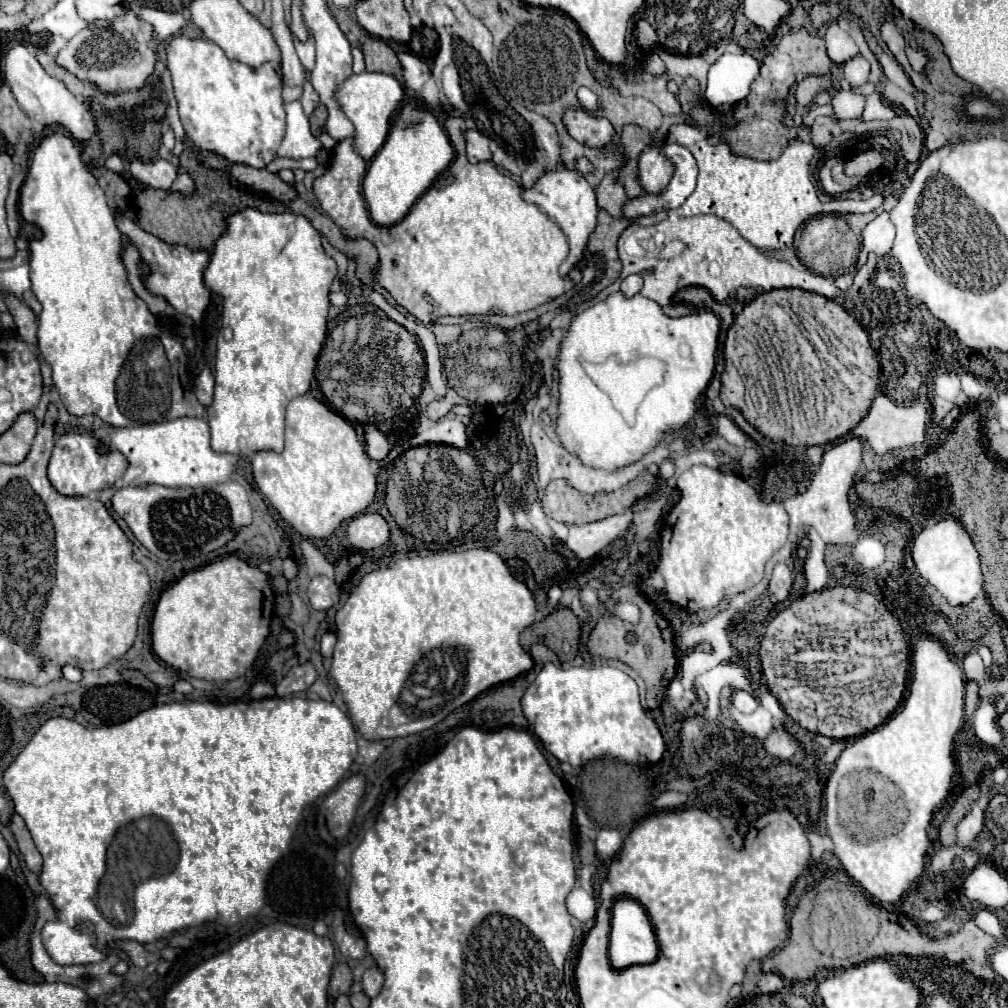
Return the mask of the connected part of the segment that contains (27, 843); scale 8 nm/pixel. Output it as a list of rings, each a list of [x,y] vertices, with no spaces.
[[[12,814],[10,818],[10,830],[18,842],[18,848],[26,860],[26,866],[34,872],[34,874],[40,874],[40,868],[42,868],[42,856],[40,852],[36,850],[34,842],[32,842],[32,836],[24,824],[24,820],[18,816],[18,814]]]

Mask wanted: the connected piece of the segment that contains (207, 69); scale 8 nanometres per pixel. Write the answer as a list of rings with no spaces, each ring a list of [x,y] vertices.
[[[174,36],[166,48],[168,70],[172,74],[174,96],[180,110],[180,120],[186,136],[202,150],[216,152],[230,162],[248,164],[254,168],[264,168],[276,158],[276,150],[286,134],[286,112],[282,106],[282,84],[276,74],[274,64],[266,62],[258,70],[244,66],[240,62],[228,60],[220,46],[210,40],[190,40],[186,36]]]

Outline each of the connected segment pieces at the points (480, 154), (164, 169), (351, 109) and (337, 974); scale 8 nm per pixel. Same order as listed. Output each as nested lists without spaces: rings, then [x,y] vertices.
[[[468,130],[466,132],[466,156],[468,160],[474,164],[474,162],[486,162],[486,160],[492,160],[492,154],[490,154],[490,140],[480,134],[478,130]]]
[[[156,158],[154,162],[134,160],[134,162],[130,162],[128,172],[140,184],[152,186],[156,190],[168,190],[172,186],[172,182],[176,180],[176,168],[162,158]]]
[[[360,72],[360,74],[348,76],[334,96],[340,104],[340,110],[354,124],[354,150],[368,162],[382,148],[388,134],[390,116],[398,110],[400,102],[404,100],[404,90],[400,82],[394,76]]]
[[[336,964],[330,976],[328,987],[328,1000],[334,1002],[340,994],[348,994],[352,986],[352,972],[346,964]]]

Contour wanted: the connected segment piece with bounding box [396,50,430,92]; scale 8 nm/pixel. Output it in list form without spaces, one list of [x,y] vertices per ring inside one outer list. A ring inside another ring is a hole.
[[[398,52],[396,54],[398,60],[400,60],[400,66],[402,66],[402,74],[404,74],[404,86],[406,90],[414,90],[418,92],[426,80],[430,78],[430,70],[424,62],[420,62],[416,56],[412,56],[410,52]]]

